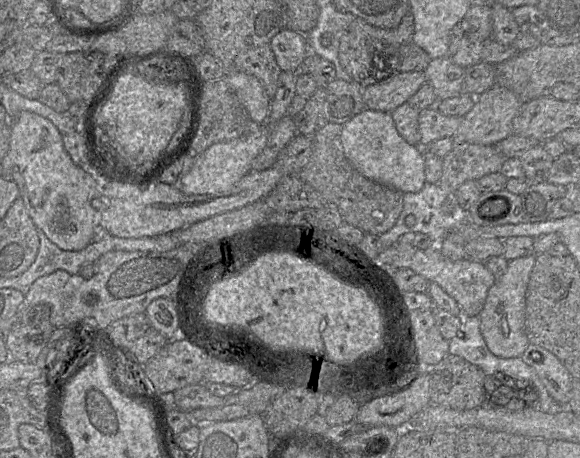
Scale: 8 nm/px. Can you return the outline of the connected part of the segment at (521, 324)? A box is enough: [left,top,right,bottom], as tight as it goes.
[479,255,536,358]

